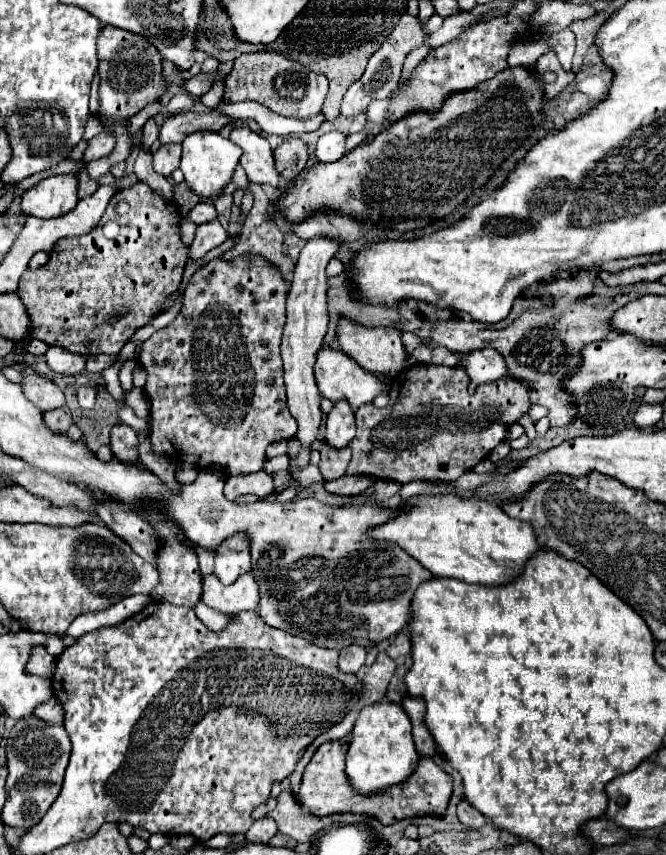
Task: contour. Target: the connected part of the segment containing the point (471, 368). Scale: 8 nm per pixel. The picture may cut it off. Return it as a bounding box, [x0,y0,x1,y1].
[460,348,508,384]

